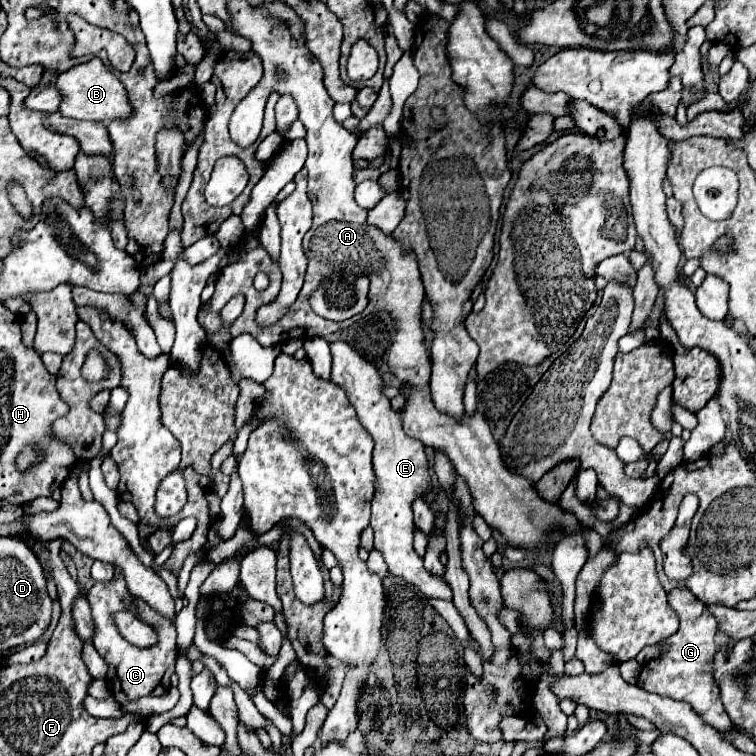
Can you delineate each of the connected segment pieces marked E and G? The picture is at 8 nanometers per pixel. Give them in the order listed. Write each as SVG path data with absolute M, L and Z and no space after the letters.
M332 342L332 374L330 382L342 388L354 406L358 420L368 430L374 440L374 472L378 476L378 488L372 498L372 520L370 526L374 530L374 548L384 556L388 570L394 576L402 576L406 582L412 582L424 596L452 600L452 590L442 578L432 578L428 570L424 570L422 558L412 548L414 538L414 520L412 520L412 502L420 496L426 496L432 490L430 474L428 474L428 456L426 446L404 434L400 426L400 412L390 406L390 400L382 394L382 378L374 364L366 362L358 352L354 352L346 342Z
M674 588L668 592L668 604L676 610L680 616L680 628L668 642L660 644L660 648L666 652L660 660L650 660L646 668L640 670L638 686L646 692L668 696L672 700L684 700L690 702L692 708L716 730L720 732L732 732L736 726L728 718L722 702L720 692L714 684L712 672L714 672L714 654L716 654L716 618L708 612L706 604L700 602L688 588Z

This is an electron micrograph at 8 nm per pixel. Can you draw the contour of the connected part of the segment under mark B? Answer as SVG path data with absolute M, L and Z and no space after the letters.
M92 58L90 62L80 64L68 72L56 76L52 86L56 86L64 94L64 100L60 104L60 114L64 114L68 118L102 122L104 126L108 126L112 120L128 118L134 112L124 84L102 64L100 58Z

